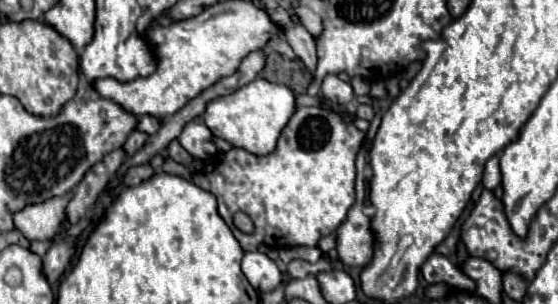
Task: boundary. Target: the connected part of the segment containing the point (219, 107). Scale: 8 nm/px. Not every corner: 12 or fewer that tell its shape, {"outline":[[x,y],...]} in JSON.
{"outline":[[255,78],[211,100],[213,136],[263,156],[293,112],[287,86]]}

